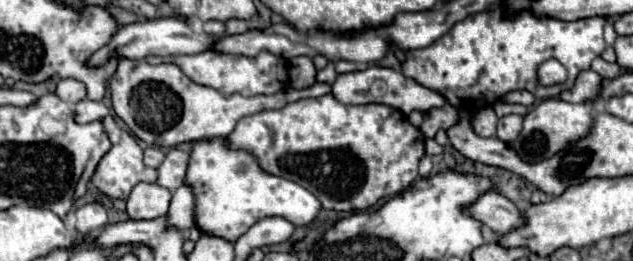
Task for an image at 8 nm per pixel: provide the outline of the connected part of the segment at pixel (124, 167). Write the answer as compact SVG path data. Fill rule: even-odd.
M105 116L103 118L103 126L105 126L105 132L109 134L109 140L113 142L111 150L101 158L95 174L93 174L93 180L91 184L97 186L103 194L107 194L109 198L119 198L119 200L127 200L131 188L139 182L155 182L157 180L157 172L153 168L147 168L143 164L143 150L141 146L137 144L135 136L131 136L127 130L119 128L119 124L113 120L113 116Z

